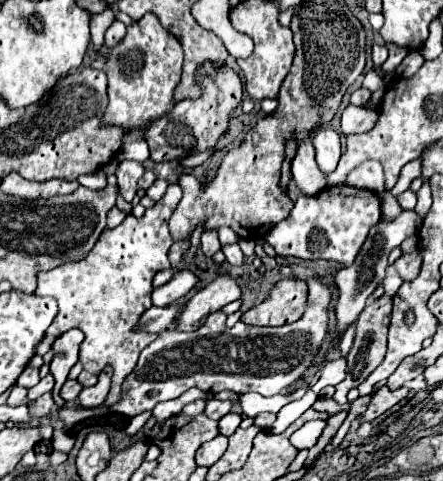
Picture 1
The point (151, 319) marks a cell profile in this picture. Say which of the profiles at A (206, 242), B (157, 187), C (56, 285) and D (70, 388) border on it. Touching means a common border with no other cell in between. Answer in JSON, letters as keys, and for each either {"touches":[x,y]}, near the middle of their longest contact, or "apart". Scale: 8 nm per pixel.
{"A":"apart","B":"apart","C":{"touches":[141,327]},"D":"apart"}

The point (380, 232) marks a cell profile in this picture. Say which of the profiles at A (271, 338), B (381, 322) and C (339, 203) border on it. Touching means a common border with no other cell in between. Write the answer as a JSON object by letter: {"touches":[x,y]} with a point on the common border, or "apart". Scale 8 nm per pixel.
{"A":{"touches":[332,296]},"B":{"touches":[362,310]},"C":{"touches":[364,242]}}

